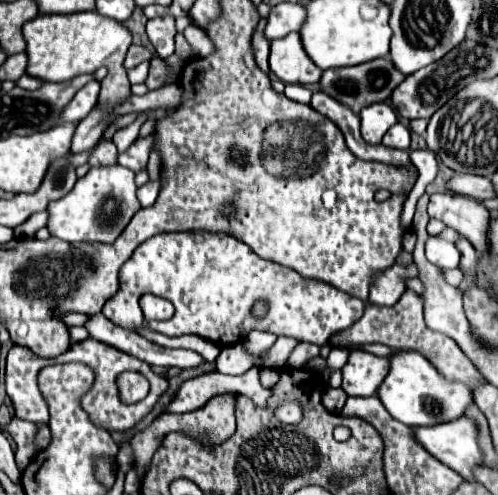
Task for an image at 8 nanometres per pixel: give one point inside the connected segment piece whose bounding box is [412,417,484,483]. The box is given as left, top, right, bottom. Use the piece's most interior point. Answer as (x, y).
(455, 444)

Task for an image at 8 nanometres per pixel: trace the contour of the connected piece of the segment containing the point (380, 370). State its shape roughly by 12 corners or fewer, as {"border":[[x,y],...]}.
{"border":[[354,349],[342,367],[352,397],[378,393],[390,359]]}

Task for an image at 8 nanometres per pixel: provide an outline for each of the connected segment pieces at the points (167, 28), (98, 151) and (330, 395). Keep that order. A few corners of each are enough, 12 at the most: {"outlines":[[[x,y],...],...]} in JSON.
{"outlines":[[[172,17],[150,19],[146,33],[156,53],[174,53],[176,25]],[[112,139],[100,141],[92,149],[90,167],[114,165]],[[328,389],[322,403],[332,413],[340,413],[346,403],[342,389]]]}

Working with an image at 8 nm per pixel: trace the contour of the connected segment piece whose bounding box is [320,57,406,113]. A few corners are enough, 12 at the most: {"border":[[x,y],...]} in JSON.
{"border":[[390,59],[324,71],[324,93],[354,113],[390,99],[404,73]]}

